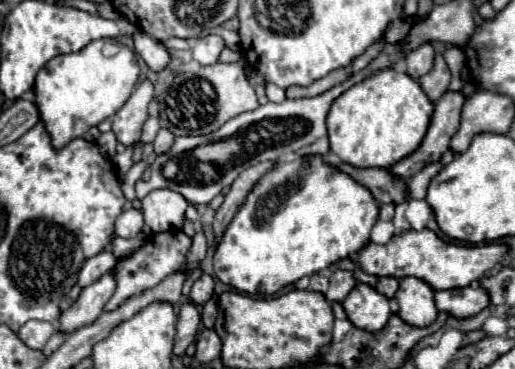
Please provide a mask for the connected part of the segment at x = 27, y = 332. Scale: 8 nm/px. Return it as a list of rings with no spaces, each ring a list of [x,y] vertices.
[[[27,321],[27,323],[17,331],[17,335],[19,335],[19,339],[21,339],[27,347],[31,347],[31,349],[43,349],[53,331],[55,331],[53,325],[47,323],[47,321]]]

